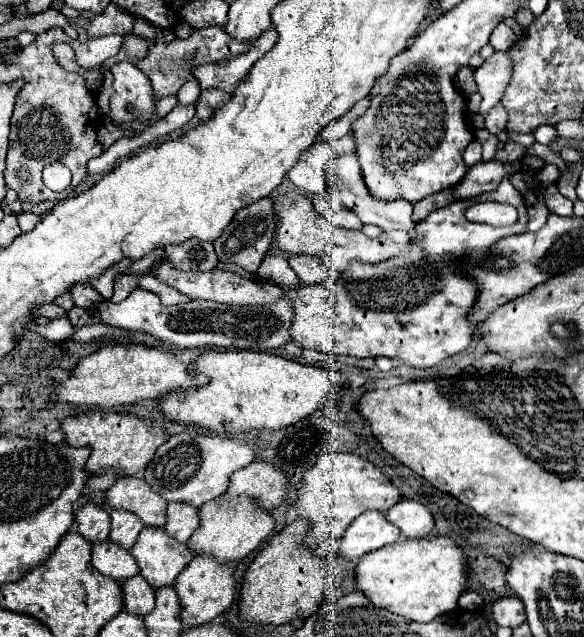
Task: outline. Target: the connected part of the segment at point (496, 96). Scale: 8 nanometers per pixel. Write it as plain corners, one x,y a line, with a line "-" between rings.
495,52
487,62
483,62
475,70
475,82
479,86
479,94
483,96
483,102
479,106
481,116
487,116
493,104
499,104
509,74
511,74
511,60
507,60
505,52

